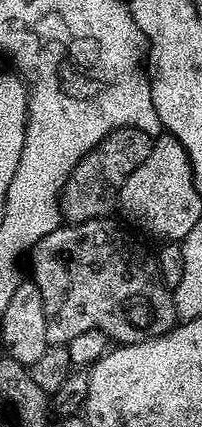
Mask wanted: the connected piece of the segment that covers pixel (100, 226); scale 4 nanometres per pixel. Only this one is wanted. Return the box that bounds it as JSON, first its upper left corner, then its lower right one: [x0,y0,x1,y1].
[29,219,177,346]

